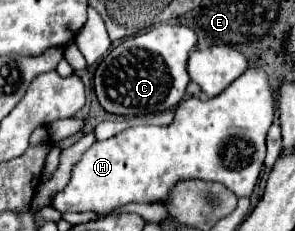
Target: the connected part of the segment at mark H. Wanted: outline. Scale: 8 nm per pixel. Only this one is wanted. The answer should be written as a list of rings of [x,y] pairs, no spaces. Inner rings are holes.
[[[251,65],[233,85],[229,85],[217,97],[207,101],[201,101],[197,97],[181,101],[175,109],[173,123],[167,127],[155,127],[155,125],[129,127],[107,141],[93,143],[93,147],[81,157],[81,163],[77,163],[77,167],[73,169],[69,185],[59,195],[53,197],[53,207],[63,213],[95,211],[99,215],[109,215],[115,207],[125,203],[165,203],[171,189],[179,181],[187,179],[219,181],[239,199],[251,197],[259,171],[265,161],[265,137],[273,123],[273,115],[275,115],[275,103],[269,77],[263,69]]]

